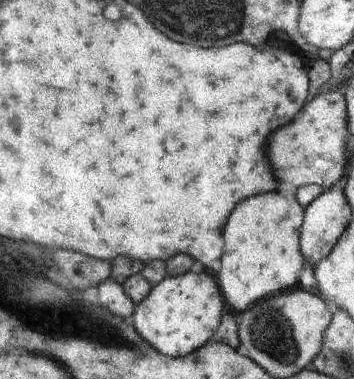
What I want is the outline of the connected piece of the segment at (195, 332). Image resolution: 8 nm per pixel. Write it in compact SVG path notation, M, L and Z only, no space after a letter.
M202 268L190 270L182 276L166 276L160 283L151 286L148 297L136 304L126 295L123 284L114 278L105 279L98 285L99 305L114 315L132 323L141 338L154 349L170 357L182 357L212 339L222 317L223 297L214 275Z

